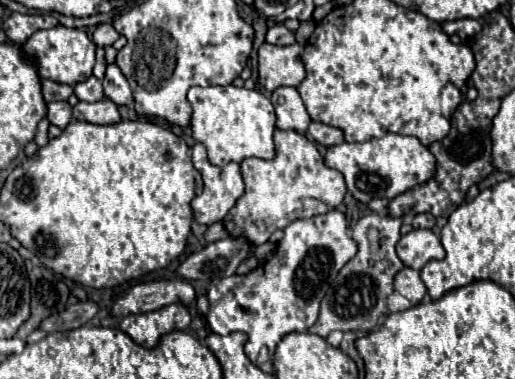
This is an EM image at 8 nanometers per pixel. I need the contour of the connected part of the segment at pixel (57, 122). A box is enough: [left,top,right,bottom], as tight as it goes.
[46,102,72,128]

